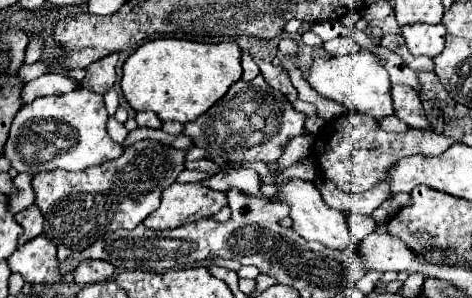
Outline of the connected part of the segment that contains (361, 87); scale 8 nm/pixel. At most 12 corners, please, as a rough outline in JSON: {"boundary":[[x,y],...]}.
{"boundary":[[359,50],[313,58],[321,96],[373,118],[393,114],[389,74]]}

